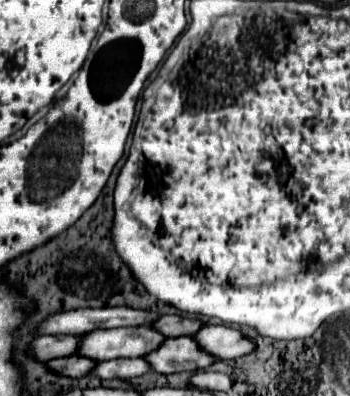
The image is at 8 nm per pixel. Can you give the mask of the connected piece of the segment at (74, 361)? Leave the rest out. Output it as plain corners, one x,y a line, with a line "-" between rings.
64,356
64,358
54,358
48,362
48,368
56,372
58,376
70,376
70,378
82,378
94,368
94,360
82,358
82,356

